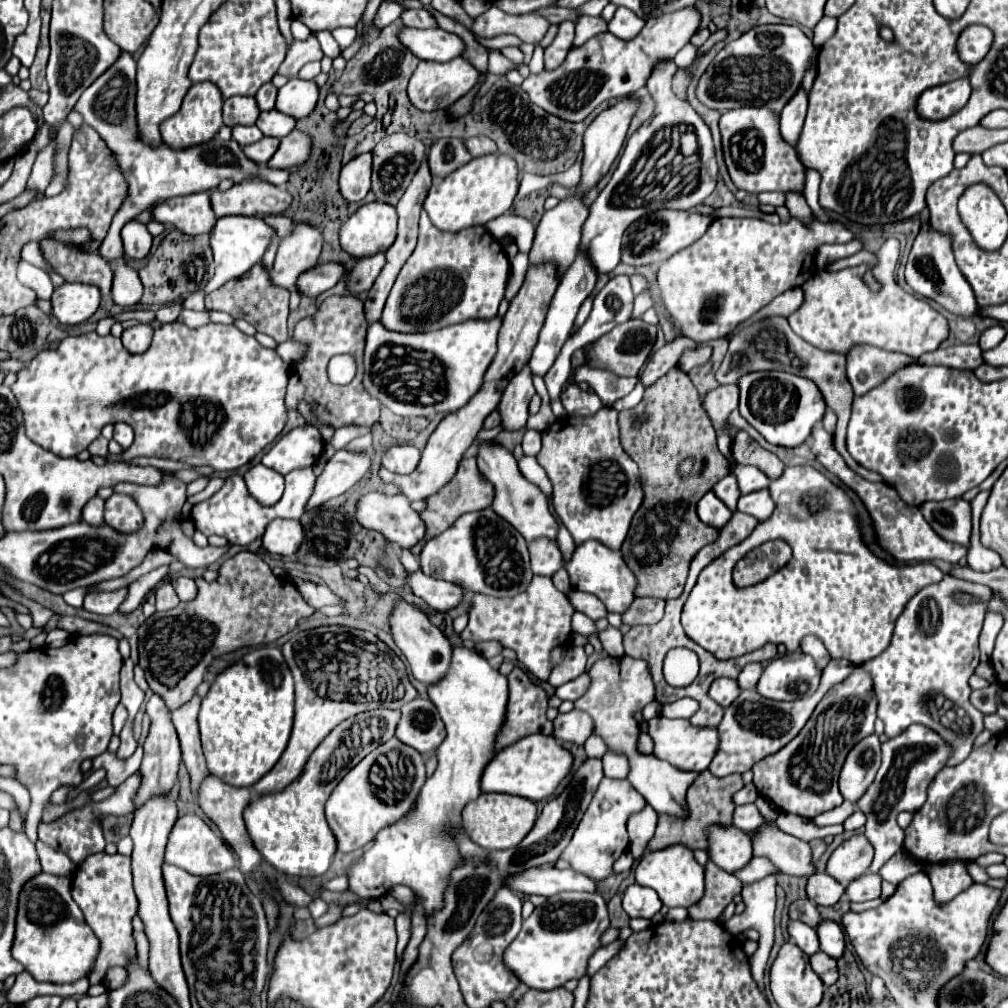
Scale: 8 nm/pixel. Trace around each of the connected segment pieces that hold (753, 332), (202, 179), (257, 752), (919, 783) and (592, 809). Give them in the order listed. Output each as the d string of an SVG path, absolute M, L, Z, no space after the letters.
M769 317L763 319L759 323L749 325L747 329L743 329L737 337L733 337L729 341L729 351L717 371L717 381L719 385L729 385L729 383L739 383L741 375L753 373L753 371L787 371L799 377L807 377L811 379L819 391L825 397L825 403L829 409L835 411L837 415L837 424L835 430L835 447L837 451L843 455L847 465L858 475L863 475L863 479L867 481L883 481L881 475L877 475L875 471L869 471L865 467L861 467L849 455L847 447L845 447L845 435L847 435L847 423L849 423L849 415L851 415L851 405L853 405L853 389L851 383L845 375L845 357L843 355L835 355L835 353L825 353L809 343L805 343L799 335L793 333L793 329L789 327L787 319L783 317Z
M123 51L117 57L117 61L81 93L73 111L81 113L83 121L91 125L101 135L101 139L109 145L129 183L129 197L113 217L109 235L103 239L97 251L107 263L115 263L117 259L123 259L123 245L119 241L121 227L155 203L179 195L191 195L191 193L215 189L217 181L223 179L231 179L233 183L243 183L247 179L257 177L279 187L285 185L289 177L289 171L285 169L271 169L267 165L259 167L257 163L253 163L249 157L245 157L241 145L235 139L221 141L219 137L215 137L209 143L181 149L181 151L169 149L165 143L157 149L151 149L149 145L141 143L137 139L137 125L135 125L135 59L127 51Z
M259 647L219 673L199 711L207 769L233 787L255 785L281 757L293 727L293 675L275 647Z
M911 725L901 735L883 743L883 763L877 771L877 777L857 803L867 817L865 837L875 847L875 859L869 867L871 873L878 873L897 851L901 851L903 829L897 825L895 817L901 811L917 811L925 803L927 787L933 777L947 765L949 755L949 743L945 743L935 731L929 731L929 727L925 725Z
M603 779L593 795L591 805L587 807L581 823L577 825L577 831L573 833L571 843L565 847L559 859L569 861L571 869L577 873L583 873L595 881L603 881L611 875L613 863L621 857L621 853L627 849L627 829L625 823L633 813L639 813L645 809L645 799L629 785L625 779Z

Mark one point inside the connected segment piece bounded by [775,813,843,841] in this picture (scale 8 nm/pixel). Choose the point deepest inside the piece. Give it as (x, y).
(790, 824)

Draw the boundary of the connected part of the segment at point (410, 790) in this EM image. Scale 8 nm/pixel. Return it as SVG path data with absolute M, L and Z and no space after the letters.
M393 737L393 751L389 751L389 767L391 773L385 777L385 787L383 787L383 797L379 797L369 781L369 769L377 761L377 751L371 751L365 759L361 759L355 767L351 767L333 793L329 795L325 803L325 815L327 823L337 835L337 849L343 853L351 853L355 849L361 849L365 843L369 843L379 829L383 829L389 823L395 823L409 811L413 805L421 785L425 783L425 763L419 751L413 751L413 747L405 747L397 737Z

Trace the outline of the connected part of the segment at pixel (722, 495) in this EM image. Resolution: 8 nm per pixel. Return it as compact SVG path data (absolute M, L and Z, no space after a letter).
M729 473L727 477L723 477L715 487L713 487L713 493L731 509L735 511L737 509L737 499L739 499L739 487L737 487L737 479L733 473Z

